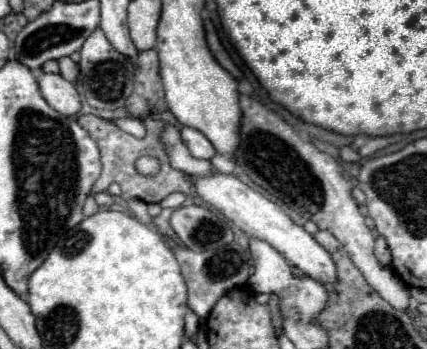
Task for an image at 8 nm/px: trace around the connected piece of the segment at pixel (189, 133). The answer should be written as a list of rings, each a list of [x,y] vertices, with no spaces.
[[[182,127],[180,135],[182,135],[182,141],[188,147],[192,157],[196,157],[196,159],[212,159],[216,155],[212,143],[200,131],[196,131],[192,127]]]

